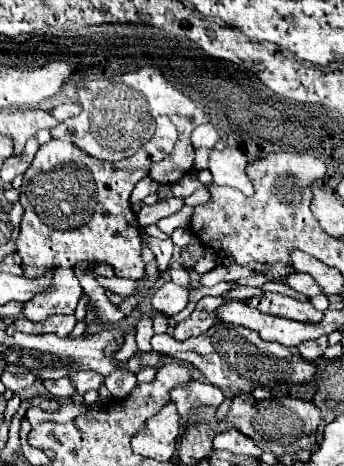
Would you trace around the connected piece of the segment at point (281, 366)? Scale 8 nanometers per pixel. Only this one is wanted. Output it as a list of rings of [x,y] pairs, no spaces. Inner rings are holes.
[[[218,323],[200,337],[192,337],[186,341],[176,341],[168,333],[154,335],[152,349],[166,357],[174,357],[178,361],[186,361],[194,365],[206,377],[208,383],[212,383],[224,393],[224,401],[216,411],[220,421],[226,419],[230,401],[234,401],[234,397],[238,397],[240,393],[252,393],[256,387],[270,387],[274,383],[304,385],[310,383],[316,375],[316,367],[310,361],[302,359],[296,349],[278,343],[266,343],[258,337],[258,333],[250,329],[242,329],[242,325]]]

